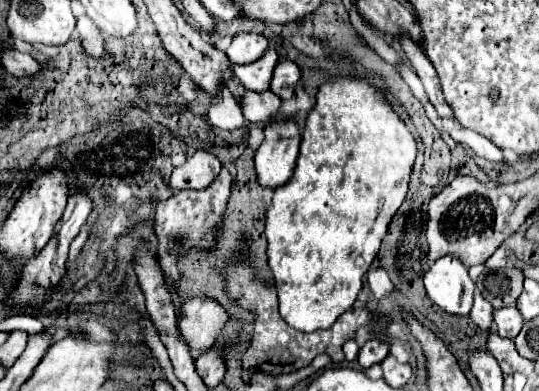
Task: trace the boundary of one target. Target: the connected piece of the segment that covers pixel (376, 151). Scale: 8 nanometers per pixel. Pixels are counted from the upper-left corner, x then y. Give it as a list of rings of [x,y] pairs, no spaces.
[[[355,73],[327,81],[319,87],[317,103],[307,115],[303,141],[295,119],[273,121],[265,127],[265,141],[255,153],[255,169],[259,183],[267,189],[275,189],[271,205],[265,211],[265,235],[269,241],[267,257],[279,295],[281,317],[293,329],[305,333],[329,329],[339,315],[353,307],[363,287],[363,275],[375,259],[395,211],[405,201],[415,157],[417,141],[405,127],[405,121],[401,121],[379,89]]]

